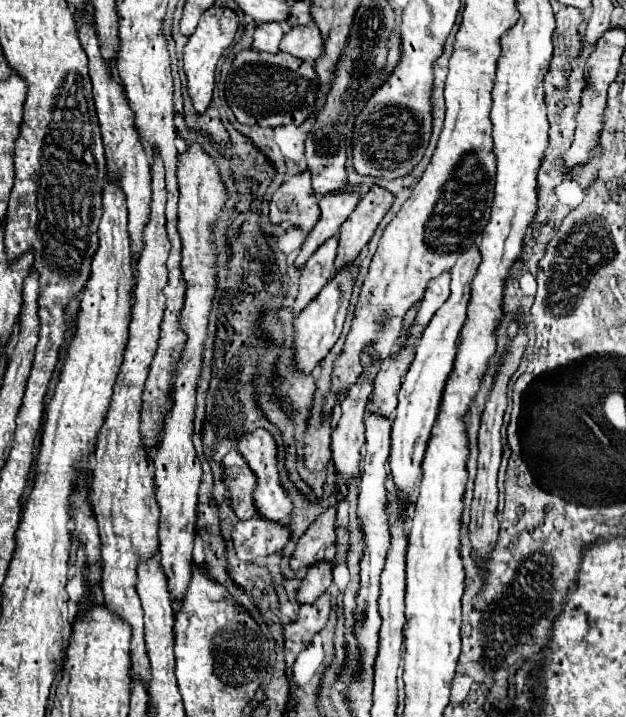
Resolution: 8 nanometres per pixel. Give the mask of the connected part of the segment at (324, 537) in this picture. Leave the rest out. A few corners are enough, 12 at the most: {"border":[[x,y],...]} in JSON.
{"border":[[336,507],[320,513],[300,537],[294,569],[324,559],[336,543]]}

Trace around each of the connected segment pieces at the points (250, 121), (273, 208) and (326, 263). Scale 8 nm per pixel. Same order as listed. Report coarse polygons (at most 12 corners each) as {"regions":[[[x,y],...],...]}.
{"regions":[[[240,51],[226,101],[244,125],[302,125],[314,65]],[[310,171],[284,181],[270,201],[270,219],[310,231],[318,201]],[[338,237],[306,261],[294,303],[298,315],[334,275]]]}

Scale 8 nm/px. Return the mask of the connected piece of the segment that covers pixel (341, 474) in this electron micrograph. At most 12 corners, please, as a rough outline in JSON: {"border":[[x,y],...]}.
{"border":[[362,355],[362,375],[342,401],[332,433],[338,489],[360,473],[364,413],[380,369]]}

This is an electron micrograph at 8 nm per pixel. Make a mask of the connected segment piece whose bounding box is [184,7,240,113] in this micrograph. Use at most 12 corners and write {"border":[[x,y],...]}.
{"border":[[210,7],[184,47],[194,109],[212,101],[216,65],[240,17]]}

